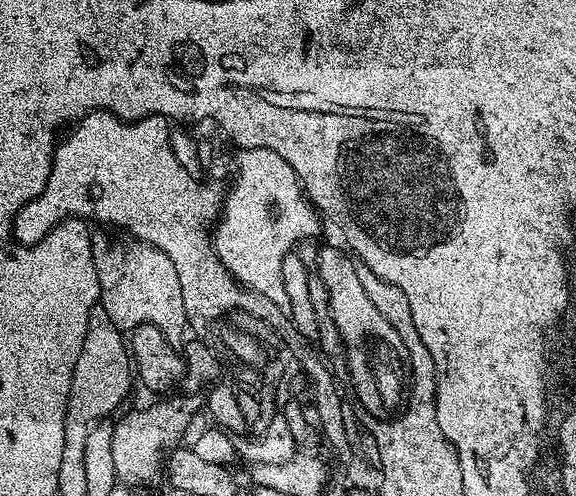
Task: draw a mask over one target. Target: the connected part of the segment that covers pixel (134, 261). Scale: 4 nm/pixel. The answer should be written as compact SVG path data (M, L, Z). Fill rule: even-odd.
M99 230L93 231L93 260L101 290L99 306L116 327L136 329L144 323L155 325L170 343L180 344L185 327L187 331L187 320L183 309L183 289L179 289L179 277L175 265L171 265L171 257L139 239L108 239Z

